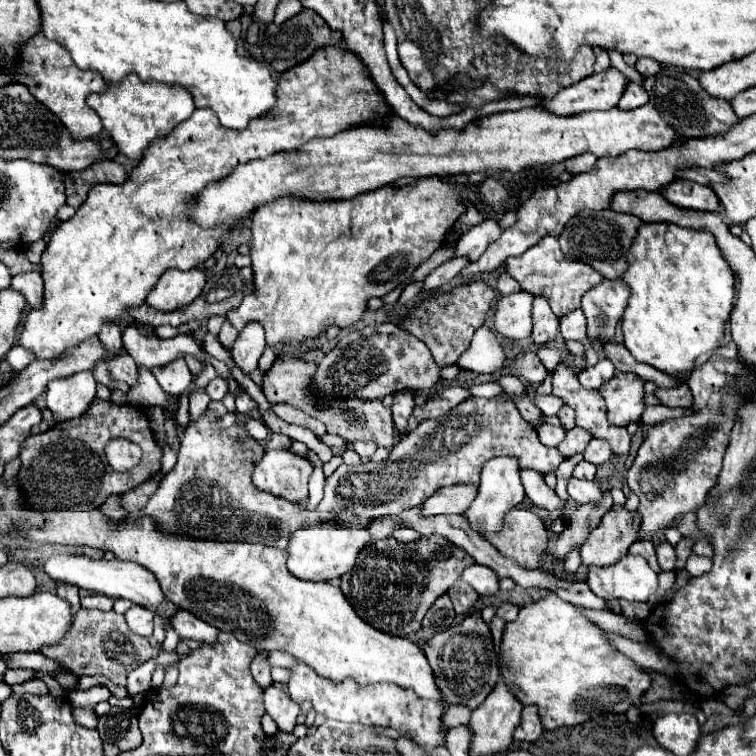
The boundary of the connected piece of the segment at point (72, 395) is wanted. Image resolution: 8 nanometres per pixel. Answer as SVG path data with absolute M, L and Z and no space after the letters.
M92 370L58 378L48 384L46 402L56 422L78 418L96 396L96 380Z

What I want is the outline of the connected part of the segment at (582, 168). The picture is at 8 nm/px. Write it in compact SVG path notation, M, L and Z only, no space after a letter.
M588 154L576 156L576 158L568 160L568 162L564 162L564 164L566 164L566 172L570 172L570 174L588 172L588 170L590 170L590 168L596 164L596 160L598 160L598 158L594 158L594 156L588 156Z

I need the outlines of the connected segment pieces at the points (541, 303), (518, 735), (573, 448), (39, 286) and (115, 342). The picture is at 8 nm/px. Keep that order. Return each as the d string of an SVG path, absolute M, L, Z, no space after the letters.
M534 296L534 306L532 306L532 318L534 318L534 330L530 340L534 344L548 344L556 340L558 336L558 318L550 310L548 300L544 296Z
M524 706L520 724L516 726L516 732L514 732L514 740L534 742L540 738L540 734L542 734L542 722L538 718L538 708L536 706Z
M576 426L576 428L572 428L570 432L566 432L566 438L564 438L564 442L558 446L558 450L560 450L562 456L572 456L572 454L576 454L576 452L584 452L584 448L588 446L588 442L590 442L592 438L594 438L594 436L588 436L588 432L584 432L584 428Z
M24 272L14 276L12 288L20 290L26 296L30 308L40 308L40 300L44 296L44 282L38 272Z
M104 324L104 332L100 332L100 340L106 350L120 350L122 348L122 330L118 324Z

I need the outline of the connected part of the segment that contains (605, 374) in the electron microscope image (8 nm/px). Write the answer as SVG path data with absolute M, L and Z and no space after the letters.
M602 358L596 366L586 366L578 378L580 384L584 384L584 388L600 388L606 380L610 380L610 376L614 374L614 364L608 358Z

